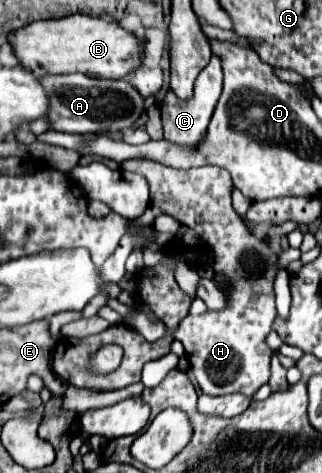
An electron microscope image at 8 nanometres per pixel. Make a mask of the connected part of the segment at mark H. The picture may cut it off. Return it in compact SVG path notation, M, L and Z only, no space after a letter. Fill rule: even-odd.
M150 159L124 161L122 169L140 173L148 181L150 205L160 207L182 225L194 229L206 241L206 245L210 245L208 257L214 271L220 275L220 281L226 279L230 283L228 309L186 317L176 333L168 332L162 320L153 322L138 307L132 308L128 323L147 341L154 342L168 334L182 341L186 359L202 393L242 393L252 397L270 379L272 351L264 339L272 331L272 321L276 317L274 277L278 273L278 253L266 241L256 239L234 211L230 199L232 179L226 169L216 165L174 169Z

